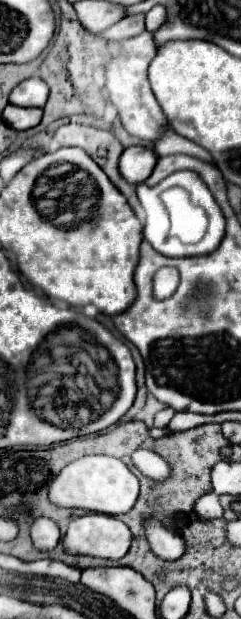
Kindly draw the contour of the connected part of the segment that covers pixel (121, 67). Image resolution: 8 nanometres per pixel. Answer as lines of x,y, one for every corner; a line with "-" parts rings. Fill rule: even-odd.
142,32
134,38
128,38
122,42
122,48
124,52
106,64
106,90
110,102
118,108
118,116
122,120
122,126
128,130
128,134
154,142
160,136
160,130
168,126
168,122
162,114
158,100
152,94
152,88
148,84
148,74
146,74
156,54
156,48
152,46
152,34

